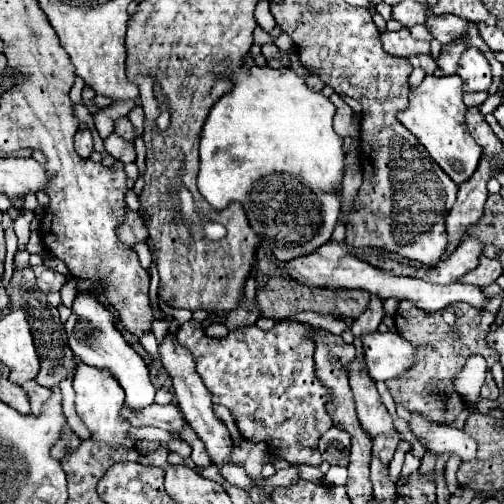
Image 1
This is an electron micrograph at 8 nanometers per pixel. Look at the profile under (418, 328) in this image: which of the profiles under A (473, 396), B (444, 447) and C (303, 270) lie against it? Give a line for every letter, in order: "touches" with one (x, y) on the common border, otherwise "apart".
A: touches (460, 371)
B: touches (440, 423)
C: touches (443, 307)

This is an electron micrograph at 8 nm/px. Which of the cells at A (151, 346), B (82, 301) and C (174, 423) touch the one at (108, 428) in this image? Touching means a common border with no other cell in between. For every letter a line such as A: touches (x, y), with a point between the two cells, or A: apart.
A: apart
B: touches (110, 373)
C: touches (122, 416)

